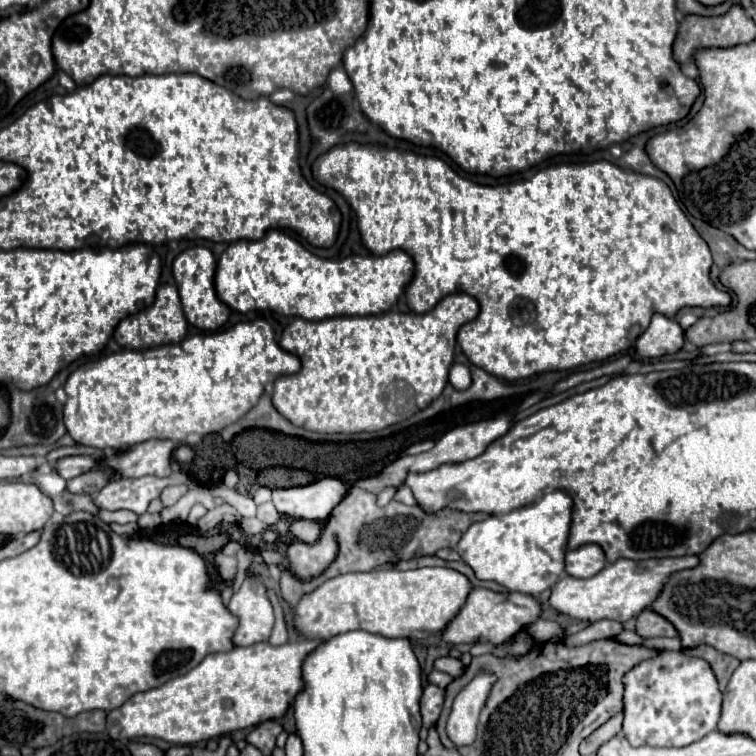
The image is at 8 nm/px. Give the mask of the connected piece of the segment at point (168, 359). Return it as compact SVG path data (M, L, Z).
M263 318L259 320L239 322L237 326L231 326L229 330L221 330L221 332L213 332L213 334L195 334L195 336L189 336L185 340L181 340L179 344L165 344L165 346L159 346L159 348L149 348L145 352L139 352L139 350L121 350L117 354L111 354L107 358L101 358L101 360L95 360L95 362L87 362L83 366L79 366L65 382L65 392L67 392L67 406L63 410L63 420L65 420L65 426L67 426L67 432L69 436L77 442L77 444L83 444L83 446L91 446L91 448L111 448L111 450L121 450L125 446L133 446L133 444L139 444L139 442L145 442L145 440L171 440L175 444L181 444L189 434L199 434L199 436L207 436L207 434L215 434L215 432L221 432L225 426L237 422L241 416L245 416L261 398L263 394L263 388L267 382L273 382L275 378L279 376L287 376L287 374L295 374L301 370L301 362L295 354L289 354L285 350L281 350L281 346L275 342L275 334L273 334L273 328L269 326L269 322L265 322Z

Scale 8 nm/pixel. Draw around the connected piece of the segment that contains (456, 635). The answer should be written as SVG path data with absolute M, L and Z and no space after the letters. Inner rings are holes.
M473 588L461 606L459 614L443 630L443 642L447 644L475 644L475 642L493 642L501 644L515 636L525 624L539 618L539 604L533 596L513 592L509 596L497 594L485 588Z

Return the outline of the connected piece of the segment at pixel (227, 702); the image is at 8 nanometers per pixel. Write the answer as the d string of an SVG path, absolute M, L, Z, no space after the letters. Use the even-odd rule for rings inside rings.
M295 640L283 646L271 646L267 642L261 642L247 648L233 648L229 652L209 654L199 666L195 666L181 678L173 678L173 682L167 682L165 686L153 688L149 692L135 694L121 708L109 712L107 732L111 734L111 738L117 738L117 740L147 736L147 738L161 738L171 744L197 744L197 742L207 742L211 738L219 738L235 730L251 728L265 720L283 718L291 702L305 688L301 668L305 658L317 646L319 646L317 640L299 640L299 642Z

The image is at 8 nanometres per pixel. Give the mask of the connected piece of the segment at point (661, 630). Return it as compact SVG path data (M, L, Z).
M643 610L637 616L637 628L635 632L641 638L657 638L657 636L669 636L675 638L677 632L673 630L673 626L669 622L665 622L665 618L661 618L659 614L653 614L651 610Z

